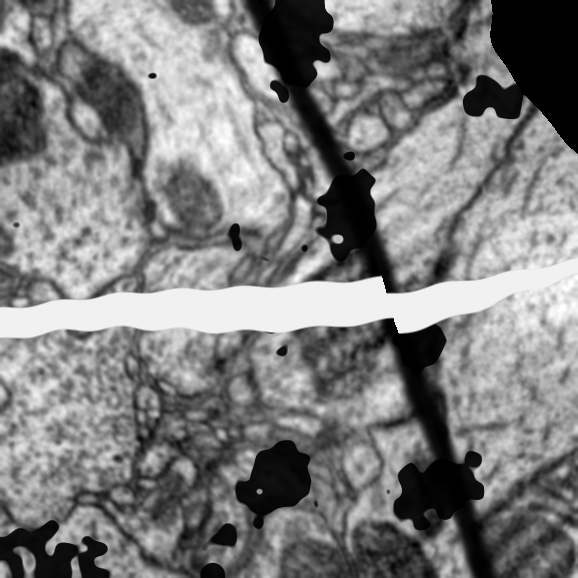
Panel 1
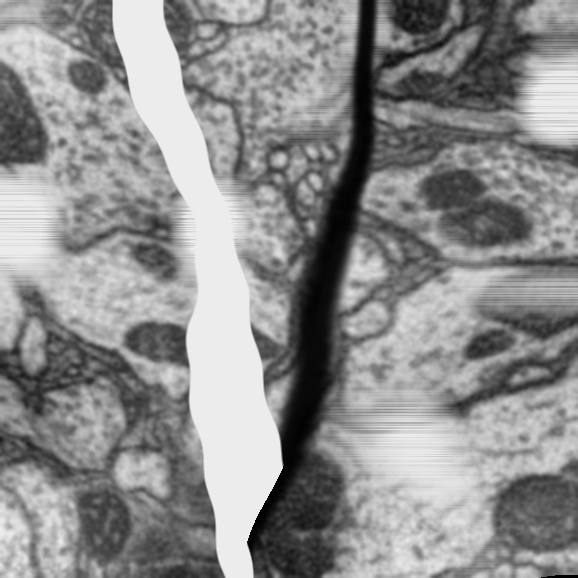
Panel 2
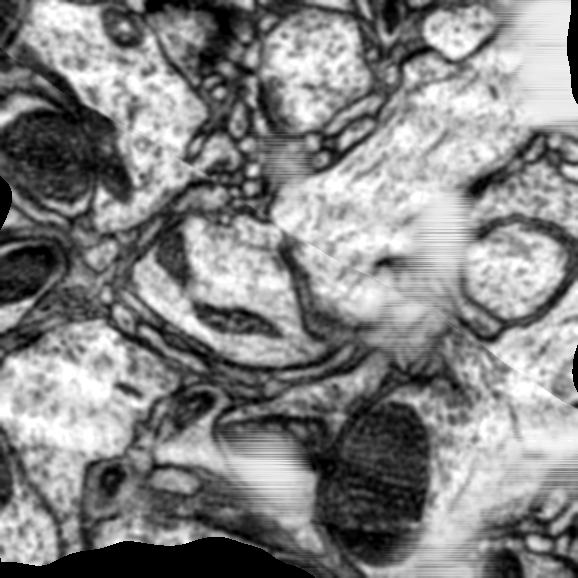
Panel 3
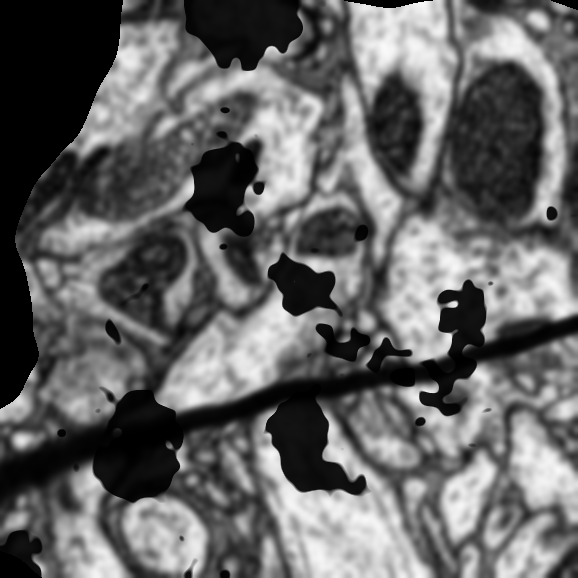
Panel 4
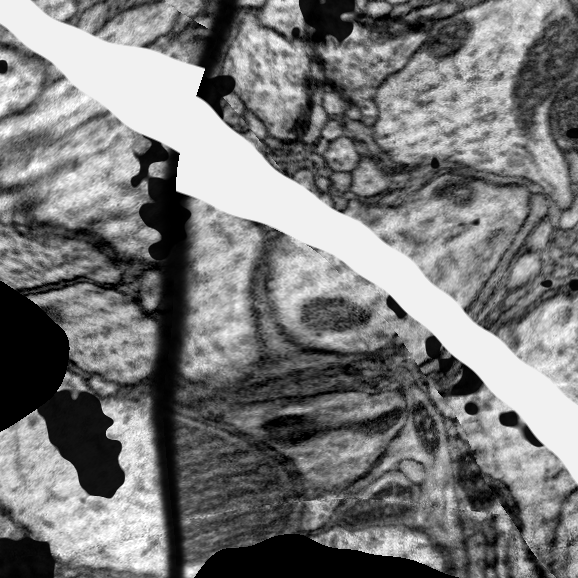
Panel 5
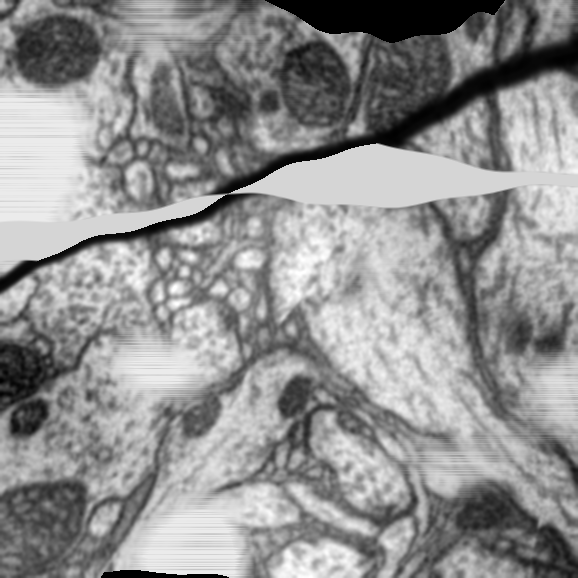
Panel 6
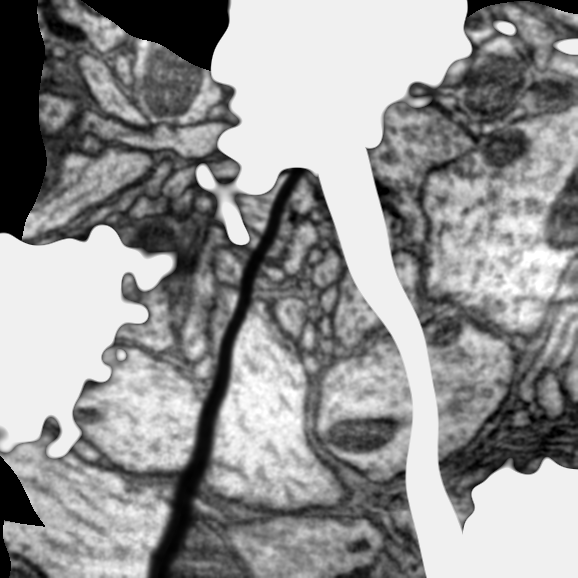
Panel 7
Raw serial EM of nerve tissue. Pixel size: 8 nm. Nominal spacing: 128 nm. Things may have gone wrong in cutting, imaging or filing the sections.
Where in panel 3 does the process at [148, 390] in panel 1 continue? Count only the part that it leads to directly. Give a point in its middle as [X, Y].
[218, 155]

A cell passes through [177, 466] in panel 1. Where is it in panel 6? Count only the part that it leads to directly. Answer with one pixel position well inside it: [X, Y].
[161, 111]

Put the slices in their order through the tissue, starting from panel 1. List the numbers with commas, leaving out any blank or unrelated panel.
1, 6, 2, 7, 5, 3, 4

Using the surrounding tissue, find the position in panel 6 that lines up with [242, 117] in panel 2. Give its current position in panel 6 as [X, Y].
[113, 327]

